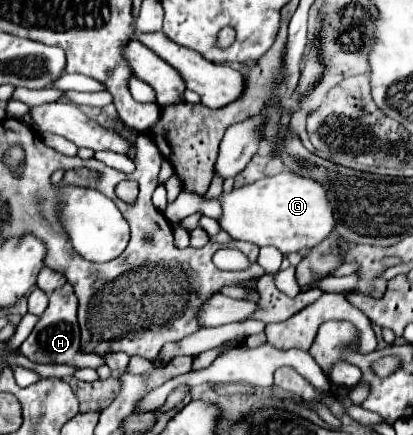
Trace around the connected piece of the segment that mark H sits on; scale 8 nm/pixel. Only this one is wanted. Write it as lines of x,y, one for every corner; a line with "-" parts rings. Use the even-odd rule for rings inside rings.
69,282
49,296
47,310
41,314
41,318
39,318
37,326
33,328
33,332
29,334
29,338
21,344
19,352
37,364
67,364
67,366
75,366
75,368
85,368
85,366
97,368
97,366
105,364
101,360
101,356
81,352
81,332
79,332
79,324
77,324
77,298
75,298
73,286

